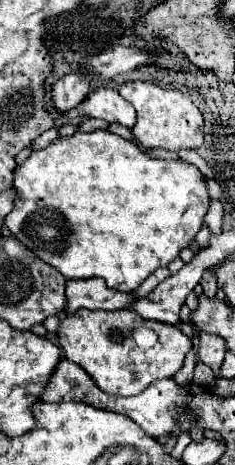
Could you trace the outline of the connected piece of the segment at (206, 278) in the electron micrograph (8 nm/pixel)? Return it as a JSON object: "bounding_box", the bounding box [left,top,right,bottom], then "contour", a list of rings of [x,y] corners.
{"bounding_box":[200,269,216,297],"contour":[[[206,269],[204,271],[204,275],[202,275],[202,279],[200,279],[200,285],[202,285],[202,289],[204,289],[204,295],[208,295],[208,297],[214,297],[216,295],[216,273],[214,271],[210,271],[210,269]]]}

